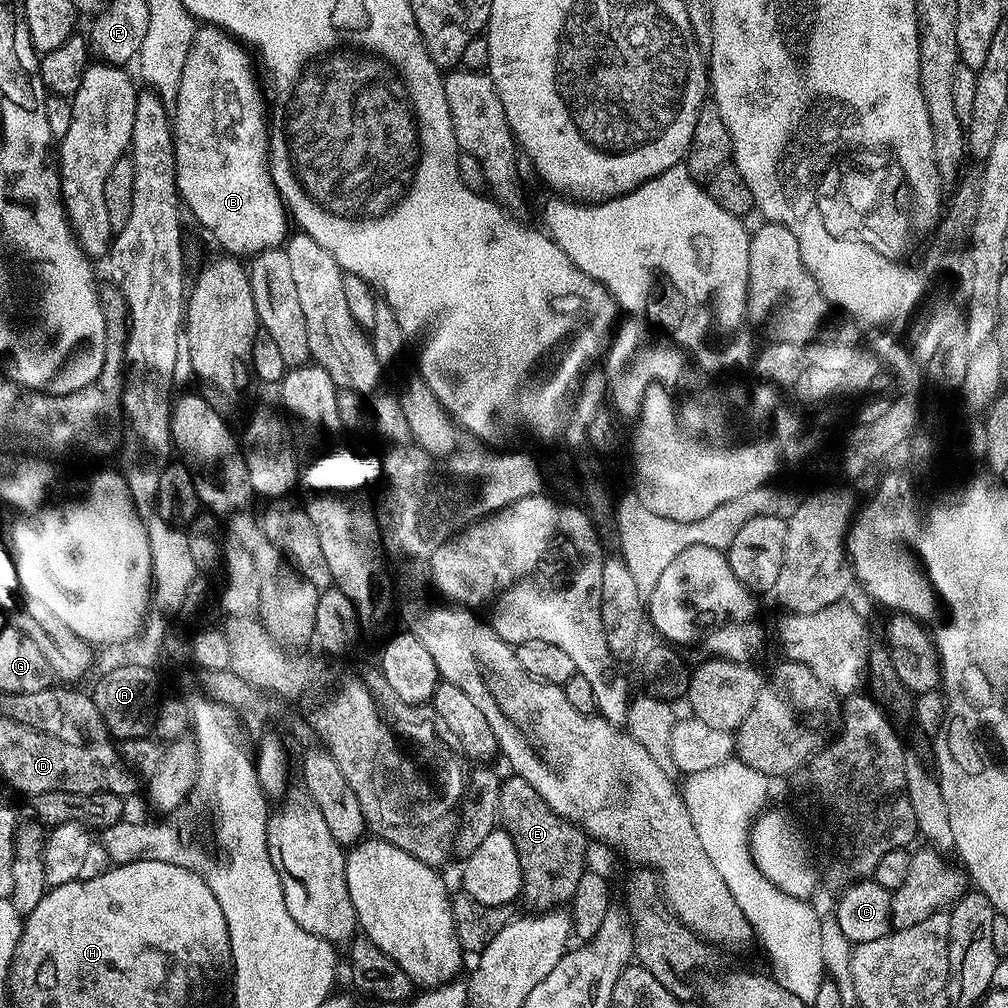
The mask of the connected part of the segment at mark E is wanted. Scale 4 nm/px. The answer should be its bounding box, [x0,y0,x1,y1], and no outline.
[496,775,586,913]

